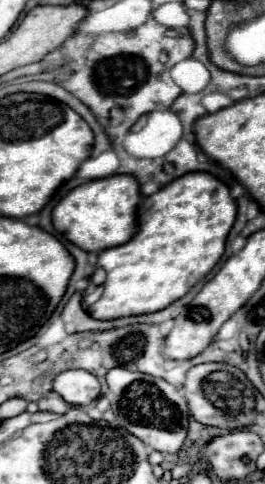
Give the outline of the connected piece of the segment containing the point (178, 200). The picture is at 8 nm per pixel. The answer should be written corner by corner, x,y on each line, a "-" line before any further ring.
189,172
169,182
153,196
143,198
137,210
135,236
121,246
99,252
97,256
97,268
103,268
107,272
107,278
103,282
101,298
91,308
87,308
87,312
97,320
115,320
125,316
159,312
175,300
183,298
189,292
189,288
203,280
209,274
209,270
219,262
225,250
225,238
235,222
235,214
237,206
229,196
229,188
207,172

